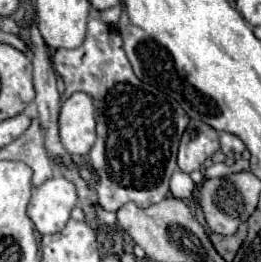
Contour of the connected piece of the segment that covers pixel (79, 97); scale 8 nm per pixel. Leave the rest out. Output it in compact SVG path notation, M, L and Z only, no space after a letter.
M73 93L61 105L61 143L73 157L85 157L95 143L95 107L87 93Z

